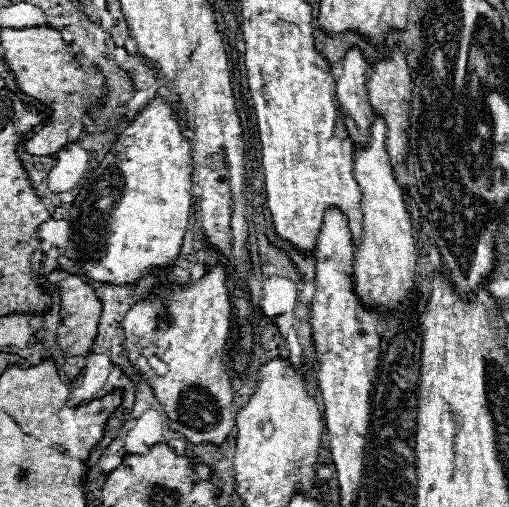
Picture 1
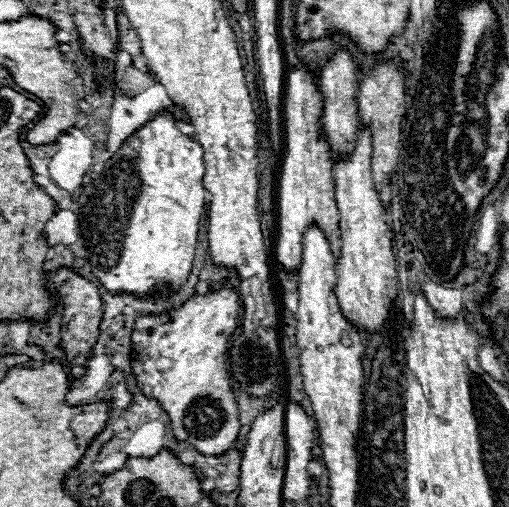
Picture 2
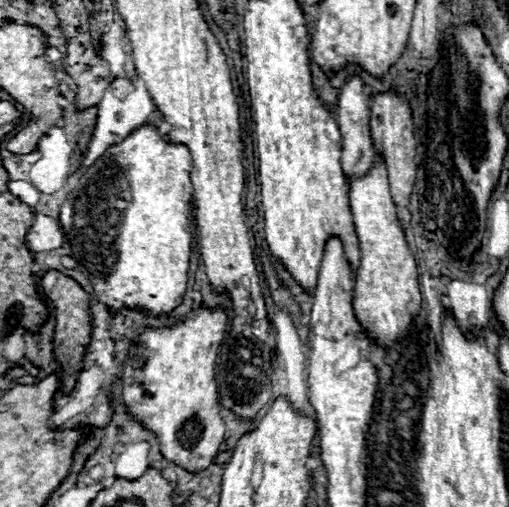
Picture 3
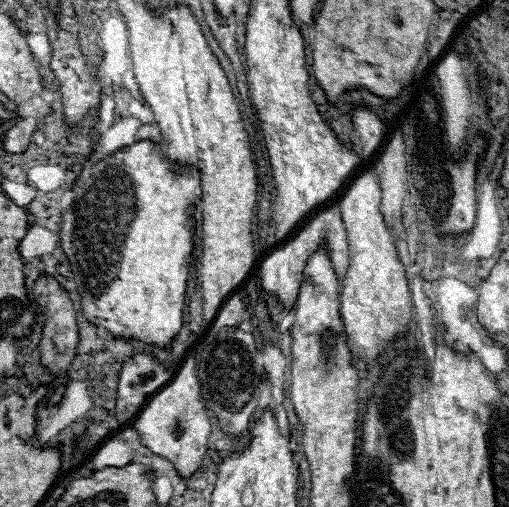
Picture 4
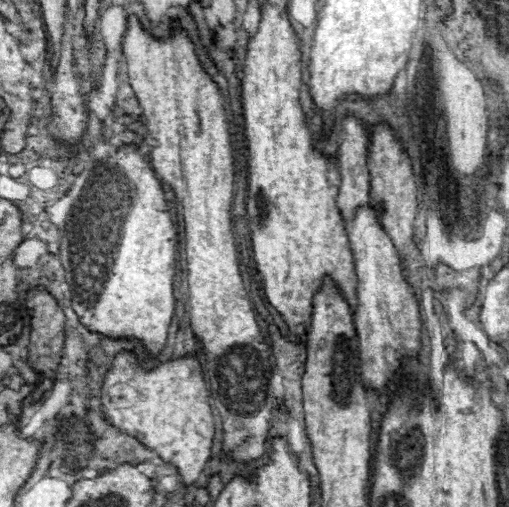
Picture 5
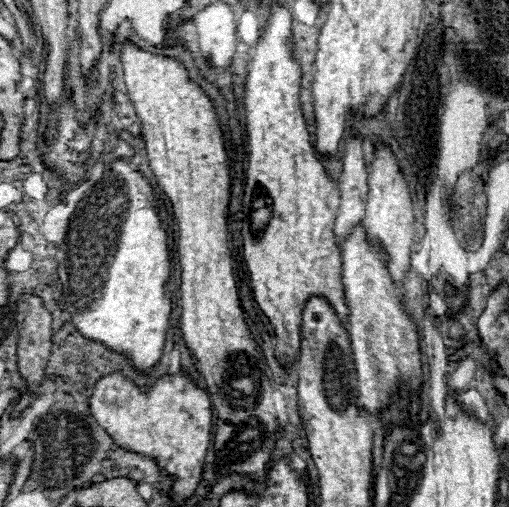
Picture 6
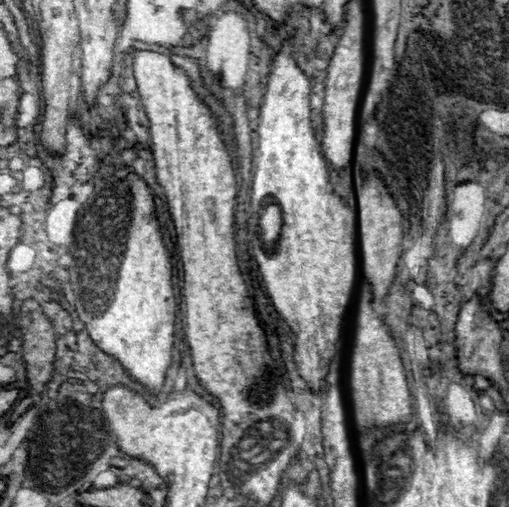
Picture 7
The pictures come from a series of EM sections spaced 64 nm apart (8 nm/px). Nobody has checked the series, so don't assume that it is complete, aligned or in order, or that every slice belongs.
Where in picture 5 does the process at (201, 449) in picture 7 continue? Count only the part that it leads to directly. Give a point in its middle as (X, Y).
(169, 408)

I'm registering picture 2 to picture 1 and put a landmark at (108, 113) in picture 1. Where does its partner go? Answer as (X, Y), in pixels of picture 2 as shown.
(119, 110)

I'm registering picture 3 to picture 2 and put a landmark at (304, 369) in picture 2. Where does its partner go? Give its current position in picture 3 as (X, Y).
(315, 364)

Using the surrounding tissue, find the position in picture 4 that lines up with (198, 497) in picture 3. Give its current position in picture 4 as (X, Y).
(192, 488)

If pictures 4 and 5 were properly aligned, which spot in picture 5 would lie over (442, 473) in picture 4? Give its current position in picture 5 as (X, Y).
(447, 474)

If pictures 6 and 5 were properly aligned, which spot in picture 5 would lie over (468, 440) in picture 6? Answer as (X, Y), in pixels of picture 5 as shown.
(469, 435)

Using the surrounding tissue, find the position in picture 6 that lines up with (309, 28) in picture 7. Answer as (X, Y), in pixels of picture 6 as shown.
(294, 25)

